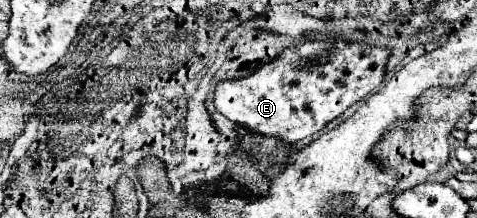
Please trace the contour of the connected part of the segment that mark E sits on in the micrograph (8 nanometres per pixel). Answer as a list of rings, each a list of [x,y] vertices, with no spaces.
[[[341,37],[307,41],[307,43],[301,43],[299,47],[297,45],[287,47],[271,63],[261,65],[247,77],[221,81],[215,87],[213,105],[223,117],[245,127],[253,135],[273,137],[273,139],[281,139],[285,143],[297,145],[301,139],[319,133],[329,121],[343,115],[353,103],[371,95],[385,79],[385,73],[387,73],[385,65],[387,65],[389,55],[391,55],[391,51],[385,47],[373,47],[373,45],[363,45],[357,41],[345,41]]]

